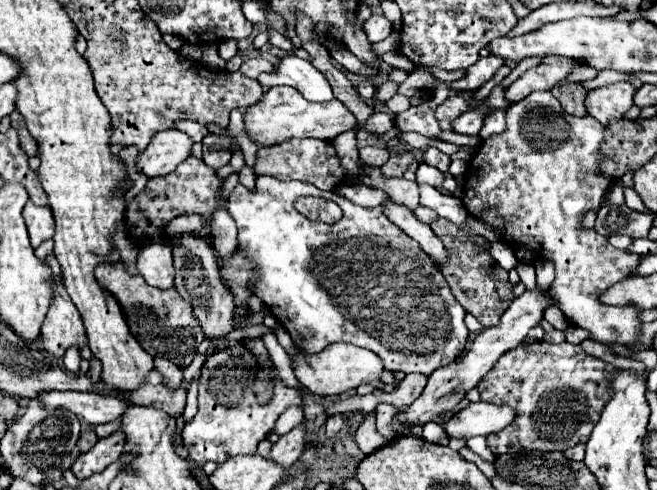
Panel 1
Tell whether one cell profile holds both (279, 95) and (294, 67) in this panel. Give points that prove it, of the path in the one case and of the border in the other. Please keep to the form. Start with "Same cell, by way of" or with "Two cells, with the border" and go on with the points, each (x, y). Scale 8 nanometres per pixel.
Two cells, with the border (265, 91), (274, 86), (286, 85), (295, 88), (310, 102), (327, 102), (335, 97)

